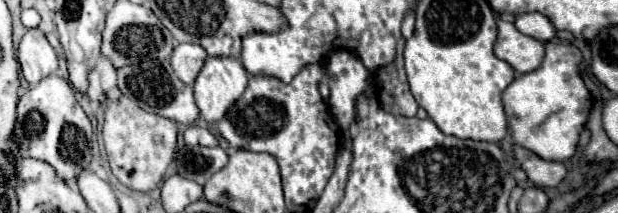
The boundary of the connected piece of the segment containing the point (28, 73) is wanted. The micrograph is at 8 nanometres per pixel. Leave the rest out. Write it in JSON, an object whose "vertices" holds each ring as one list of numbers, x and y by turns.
{"vertices":[[29,29,17,49,21,73,29,85,37,85,41,79,55,73,59,57,49,45,47,37,39,29]]}

